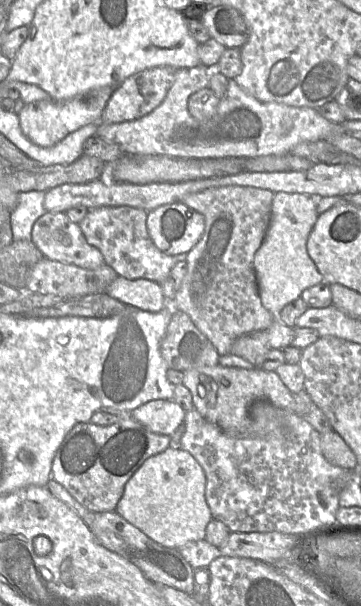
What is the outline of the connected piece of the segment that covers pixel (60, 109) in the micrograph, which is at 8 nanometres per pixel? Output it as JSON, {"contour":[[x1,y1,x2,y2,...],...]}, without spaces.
{"contour":[[117,86,93,89,67,101,50,99,25,104,18,114,21,130,32,143,44,148,51,147,77,129,89,123,99,123,105,106]]}

